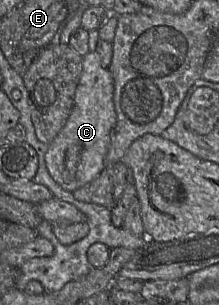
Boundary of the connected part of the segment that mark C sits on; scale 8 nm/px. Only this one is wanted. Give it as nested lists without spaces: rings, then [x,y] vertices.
[[[89,51],[82,57],[82,73],[71,113],[44,157],[53,180],[71,193],[95,179],[104,168],[116,120],[113,94],[114,81],[109,69],[102,67],[96,51]]]

